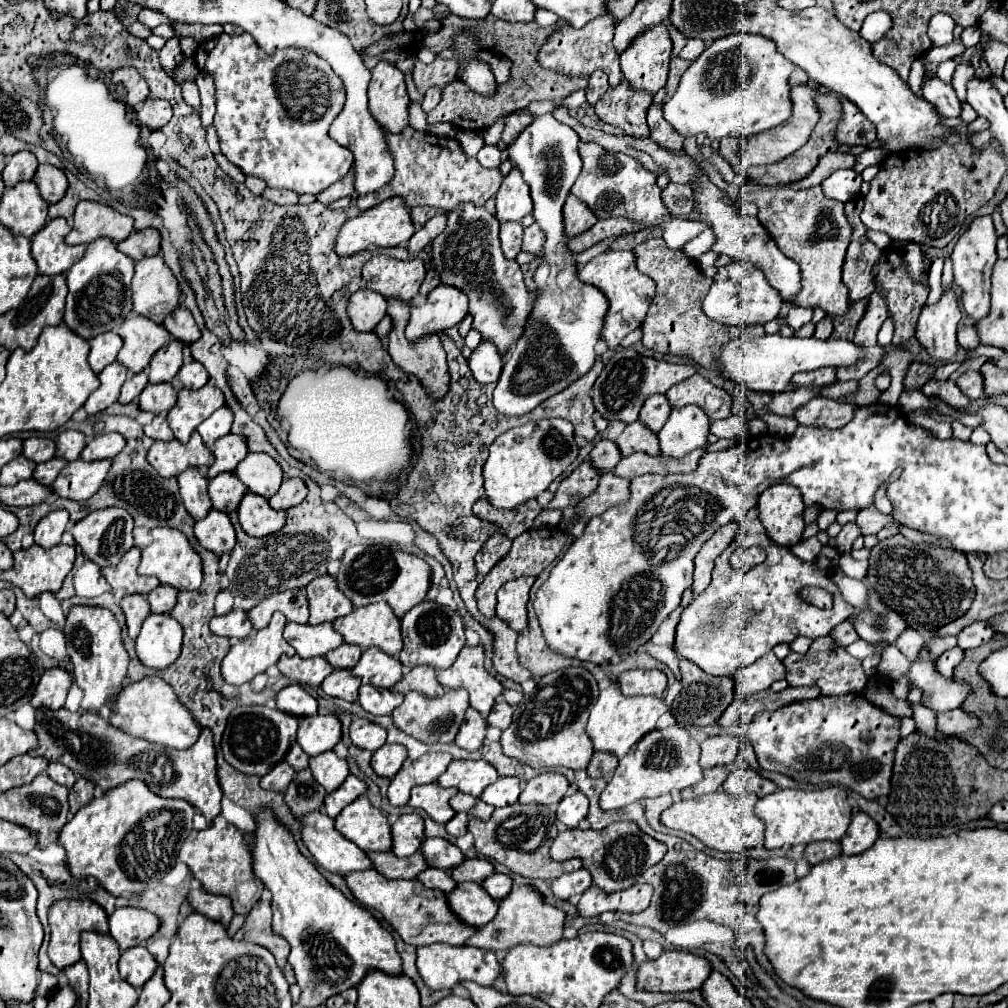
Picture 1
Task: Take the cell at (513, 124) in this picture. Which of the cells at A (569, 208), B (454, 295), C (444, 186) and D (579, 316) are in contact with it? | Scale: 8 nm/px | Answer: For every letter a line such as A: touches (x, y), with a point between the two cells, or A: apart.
A: apart
B: apart
C: apart
D: touches (522, 131)

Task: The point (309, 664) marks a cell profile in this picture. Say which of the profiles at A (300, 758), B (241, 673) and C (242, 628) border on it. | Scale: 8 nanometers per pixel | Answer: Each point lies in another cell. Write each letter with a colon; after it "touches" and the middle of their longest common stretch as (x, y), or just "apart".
A: apart
B: touches (285, 655)
C: apart

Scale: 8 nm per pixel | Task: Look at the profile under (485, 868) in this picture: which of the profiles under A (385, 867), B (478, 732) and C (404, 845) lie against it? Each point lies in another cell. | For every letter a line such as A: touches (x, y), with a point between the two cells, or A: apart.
A: apart
B: apart
C: apart

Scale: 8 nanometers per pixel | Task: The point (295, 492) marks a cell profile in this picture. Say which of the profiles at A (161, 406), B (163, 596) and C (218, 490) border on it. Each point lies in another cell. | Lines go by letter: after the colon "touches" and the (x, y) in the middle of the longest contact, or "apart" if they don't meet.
A: apart
B: apart
C: apart

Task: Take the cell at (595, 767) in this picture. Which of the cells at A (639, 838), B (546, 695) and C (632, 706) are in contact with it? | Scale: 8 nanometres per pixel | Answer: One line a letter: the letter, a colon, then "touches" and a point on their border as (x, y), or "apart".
A: apart
B: touches (589, 760)
C: touches (607, 753)

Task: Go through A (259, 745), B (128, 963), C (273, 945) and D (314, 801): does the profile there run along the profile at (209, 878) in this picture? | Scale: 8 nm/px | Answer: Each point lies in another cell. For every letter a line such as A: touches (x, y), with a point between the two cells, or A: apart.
A: apart
B: apart
C: touches (252, 907)
D: apart

